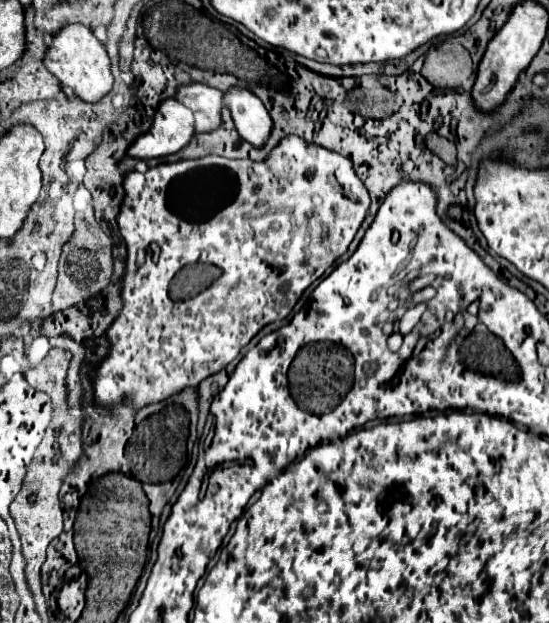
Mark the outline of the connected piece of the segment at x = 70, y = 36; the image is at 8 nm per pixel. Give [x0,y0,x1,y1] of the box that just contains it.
[44,23,114,103]

